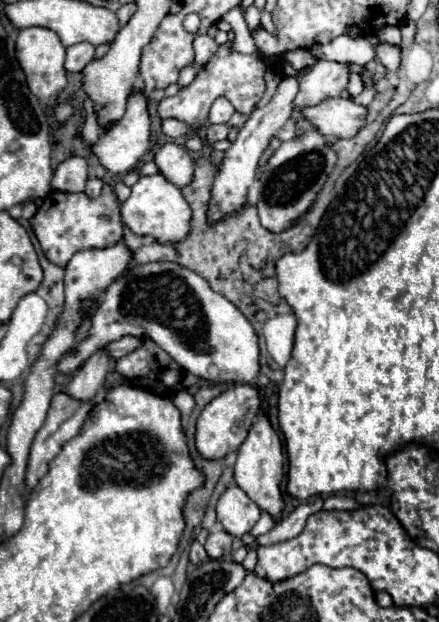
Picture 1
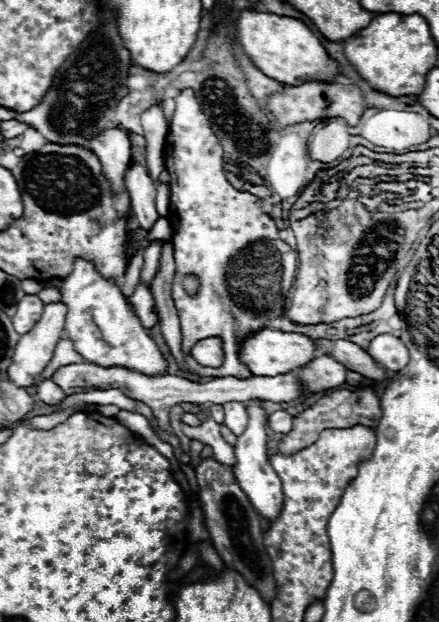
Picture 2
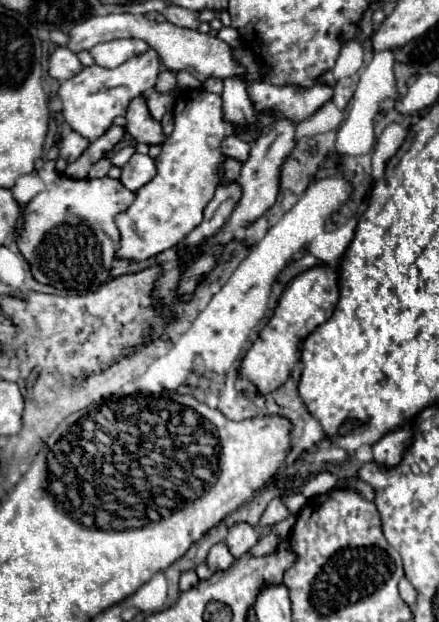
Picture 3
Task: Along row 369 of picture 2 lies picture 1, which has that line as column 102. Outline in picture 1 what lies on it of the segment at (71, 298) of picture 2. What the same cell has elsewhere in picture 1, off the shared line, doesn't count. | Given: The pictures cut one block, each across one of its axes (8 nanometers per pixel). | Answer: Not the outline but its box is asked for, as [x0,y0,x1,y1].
[92,88,150,174]

